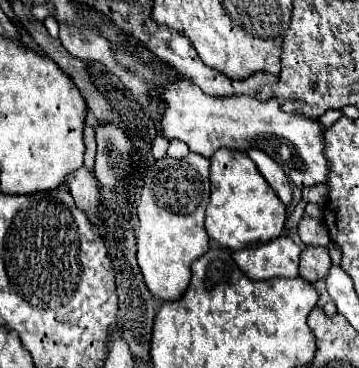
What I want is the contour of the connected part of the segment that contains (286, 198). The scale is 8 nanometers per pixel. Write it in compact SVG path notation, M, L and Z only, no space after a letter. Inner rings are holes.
M248 151L248 157L258 165L262 177L270 183L270 187L274 189L278 199L286 207L290 207L292 205L292 189L290 189L290 181L284 175L282 167L278 167L278 163L274 163L274 159L266 157L266 153L262 153L262 151Z

